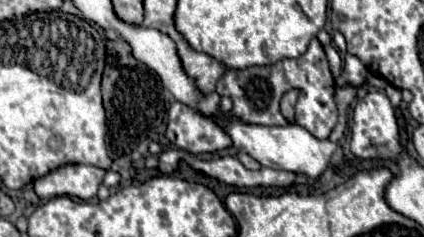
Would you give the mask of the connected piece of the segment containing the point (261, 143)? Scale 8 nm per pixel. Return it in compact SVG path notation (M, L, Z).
M217 119L221 127L227 129L227 133L233 139L233 147L241 153L251 155L255 161L259 161L263 167L271 169L285 169L291 173L301 173L305 177L321 177L327 167L333 151L337 149L331 141L321 141L315 135L311 135L305 127L297 123L289 123L285 127L263 127L263 125L245 125L241 121L221 121Z

